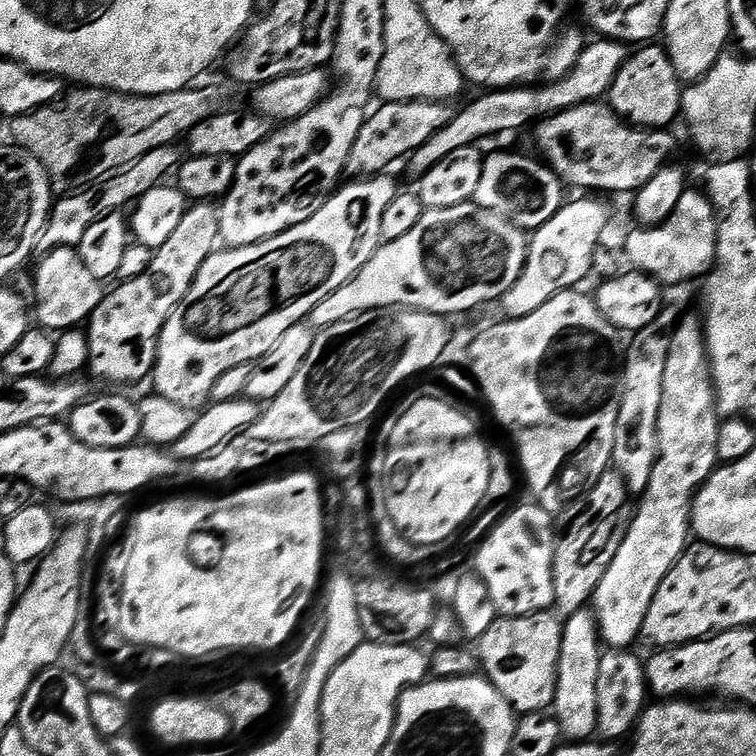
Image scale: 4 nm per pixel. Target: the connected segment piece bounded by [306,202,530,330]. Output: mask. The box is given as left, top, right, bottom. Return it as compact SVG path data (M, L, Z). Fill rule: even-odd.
M474 202L429 208L422 214L422 218L418 218L418 226L414 226L414 230L402 234L402 238L381 243L366 266L359 268L345 284L338 286L334 294L322 298L322 302L318 302L318 306L314 306L314 310L306 318L307 323L319 330L375 308L417 308L436 316L452 318L455 312L468 312L491 300L499 301L506 290L514 286L524 269L529 239L529 233L525 229L519 228L502 214L486 210Z

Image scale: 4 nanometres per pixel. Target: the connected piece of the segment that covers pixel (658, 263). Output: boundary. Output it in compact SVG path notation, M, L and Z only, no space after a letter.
M685 190L682 198L678 198L678 206L674 206L672 213L661 224L636 231L640 232L630 233L624 244L628 260L632 263L629 265L660 281L661 285L699 281L707 277L716 263L716 211L703 191Z

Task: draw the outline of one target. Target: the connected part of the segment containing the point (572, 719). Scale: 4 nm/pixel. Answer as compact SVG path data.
M591 607L570 614L563 621L562 650L558 658L556 697L551 706L561 737L568 742L583 742L597 735L598 666L602 655L600 627Z

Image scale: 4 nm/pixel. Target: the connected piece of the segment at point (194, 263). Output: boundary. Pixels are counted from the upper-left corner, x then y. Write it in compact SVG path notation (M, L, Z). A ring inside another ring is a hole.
M212 202L193 203L166 244L155 249L153 256L156 257L145 266L144 272L130 277L105 295L86 321L90 346L87 375L108 384L136 384L151 377L166 318L170 318L174 306L178 306L186 290L190 290L202 262L217 251L219 235L219 207Z

